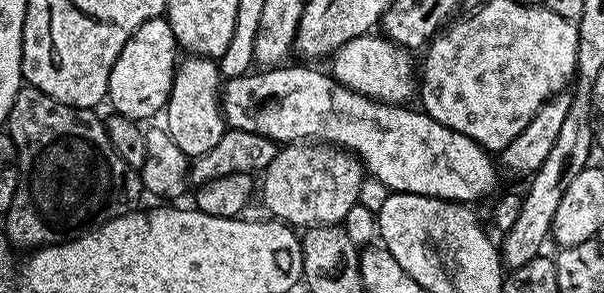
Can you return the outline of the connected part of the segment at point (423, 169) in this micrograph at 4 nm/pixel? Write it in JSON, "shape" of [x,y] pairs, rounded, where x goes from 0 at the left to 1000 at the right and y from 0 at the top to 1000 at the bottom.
{"shape":[[[464,218],[437,235],[435,253],[396,253],[368,283],[369,396],[386,444],[404,444],[450,471],[459,491],[503,478],[533,478],[551,498],[586,519],[609,597],[631,614],[642,652],[657,662],[695,662],[712,676],[735,676],[740,689],[786,696],[820,635],[828,584],[823,553],[776,464],[717,410],[699,372],[679,375],[674,355],[623,348],[601,321],[566,294],[546,249],[520,239],[520,222],[482,225]]]}

